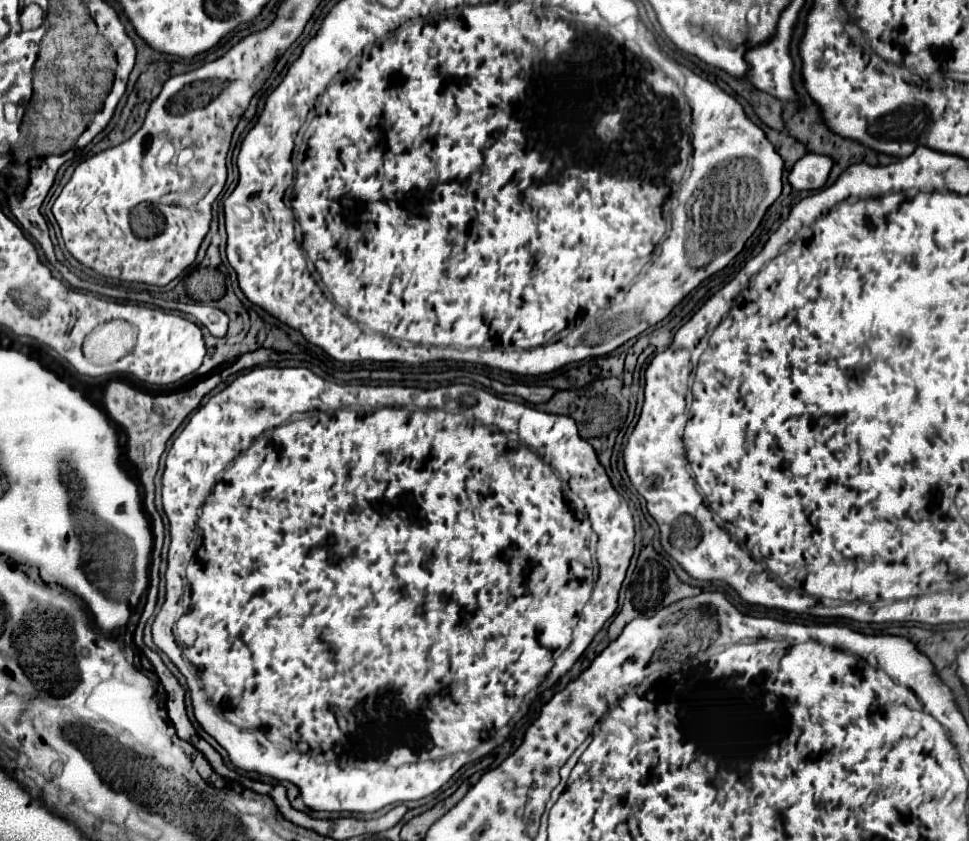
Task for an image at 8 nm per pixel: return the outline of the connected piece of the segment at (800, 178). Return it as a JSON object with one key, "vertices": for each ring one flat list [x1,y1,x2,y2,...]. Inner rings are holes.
{"vertices":[[807,153,803,155,795,167,789,173,789,183,793,189,821,189,829,177,829,171,833,167,833,159,819,153]]}

